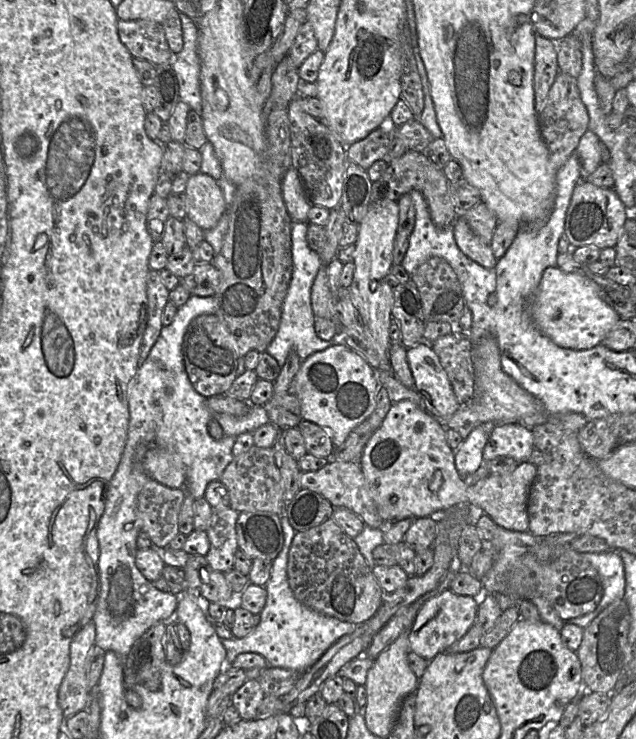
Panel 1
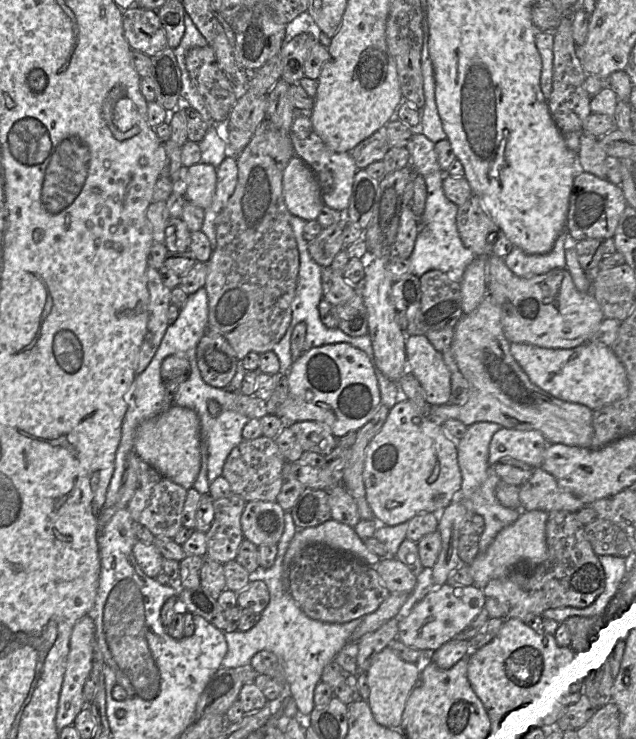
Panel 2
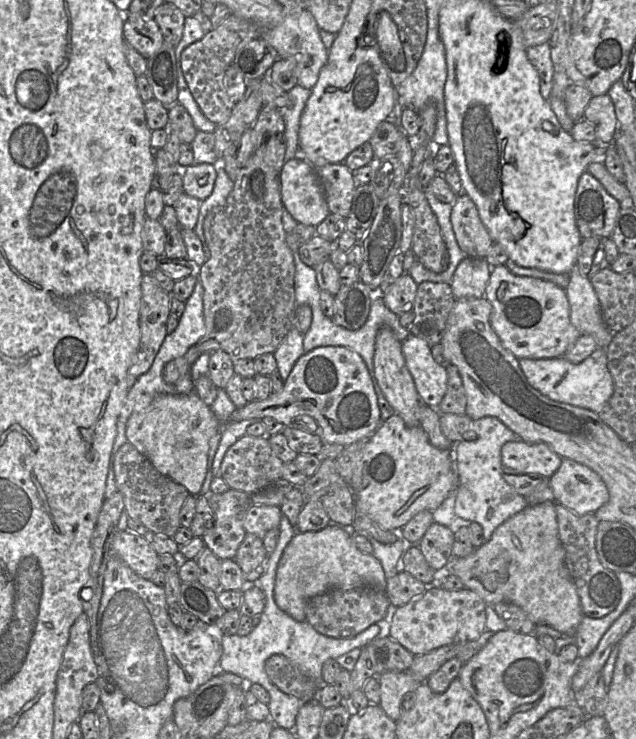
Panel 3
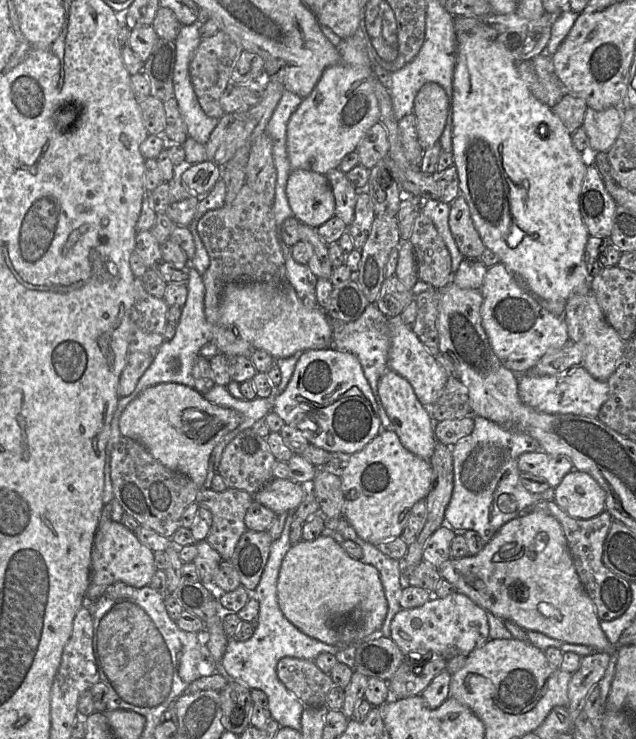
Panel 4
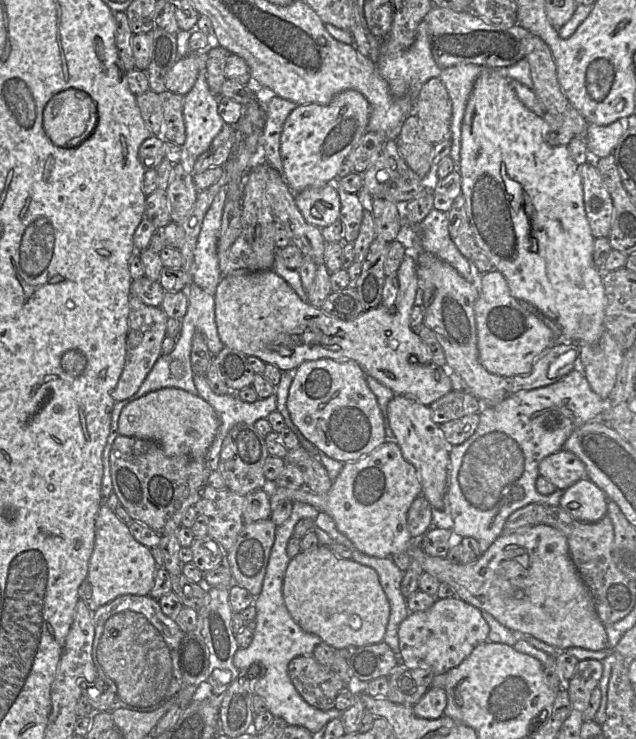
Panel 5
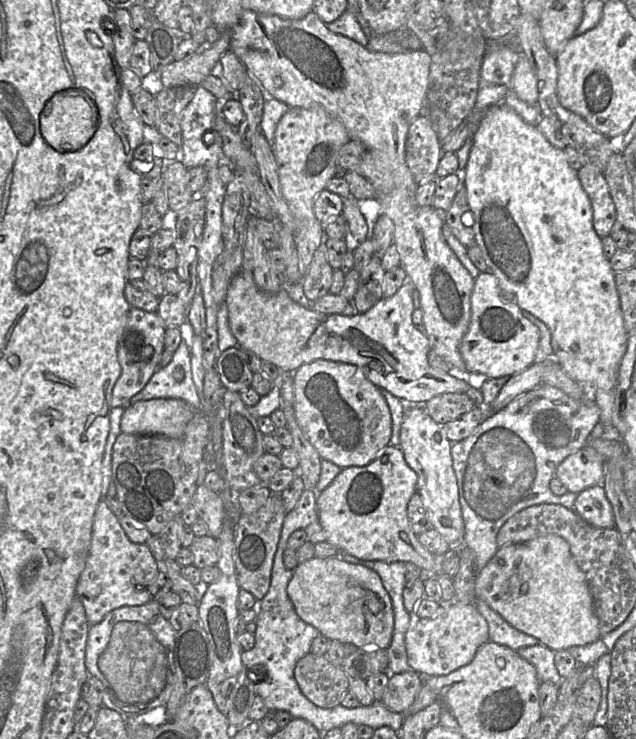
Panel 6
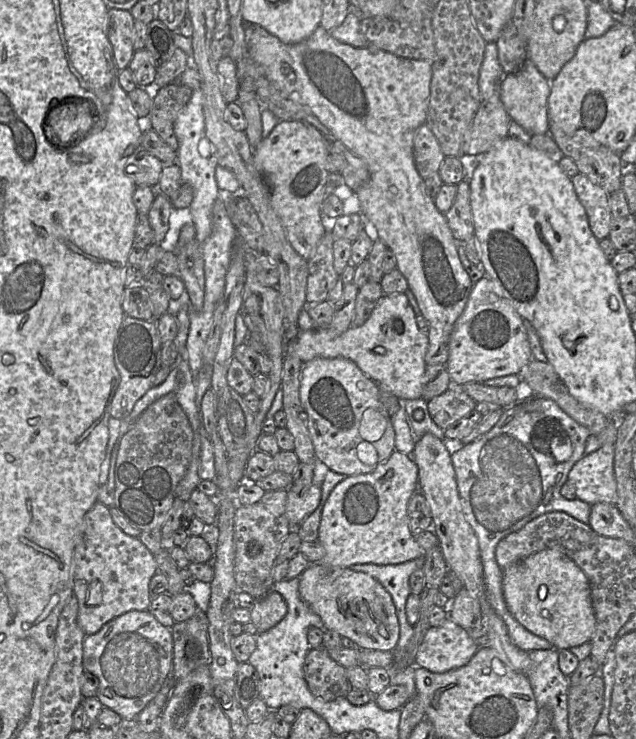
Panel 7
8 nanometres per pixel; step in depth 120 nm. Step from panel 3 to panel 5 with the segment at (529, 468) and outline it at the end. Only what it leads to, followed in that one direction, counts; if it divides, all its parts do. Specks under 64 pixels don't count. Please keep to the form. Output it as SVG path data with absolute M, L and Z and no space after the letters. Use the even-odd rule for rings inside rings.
M560 450L545 457L539 464L539 476L565 490L577 481L587 478L584 463L574 453Z

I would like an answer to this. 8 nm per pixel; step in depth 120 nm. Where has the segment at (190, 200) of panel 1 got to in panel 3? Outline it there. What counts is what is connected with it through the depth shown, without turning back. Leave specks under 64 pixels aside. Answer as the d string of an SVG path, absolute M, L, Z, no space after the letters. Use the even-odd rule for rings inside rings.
M194 164L181 170L184 193L201 201L207 199L214 188L218 165Z

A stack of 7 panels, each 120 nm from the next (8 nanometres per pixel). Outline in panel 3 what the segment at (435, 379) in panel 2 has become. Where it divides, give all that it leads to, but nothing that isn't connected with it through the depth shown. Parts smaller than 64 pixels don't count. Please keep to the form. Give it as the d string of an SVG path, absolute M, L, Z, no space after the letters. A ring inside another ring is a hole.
M413 335L402 342L402 353L421 402L437 408L447 390L446 369L433 359L427 342Z

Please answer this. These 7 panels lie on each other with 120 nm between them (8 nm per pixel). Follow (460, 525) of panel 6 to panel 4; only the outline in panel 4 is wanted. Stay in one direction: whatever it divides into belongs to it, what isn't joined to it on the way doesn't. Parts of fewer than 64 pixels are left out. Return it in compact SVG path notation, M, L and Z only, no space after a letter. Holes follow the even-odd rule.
M389 368L379 380L378 394L392 424L392 430L399 437L403 447L420 458L430 460L437 442L434 433L435 421L430 413L430 408L421 404L413 387L405 378Z

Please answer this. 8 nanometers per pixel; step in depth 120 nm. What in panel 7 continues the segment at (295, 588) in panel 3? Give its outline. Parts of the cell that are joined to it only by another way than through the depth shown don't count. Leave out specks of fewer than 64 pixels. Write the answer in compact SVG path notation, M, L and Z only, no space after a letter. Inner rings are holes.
M310 564L299 578L299 594L309 608L317 614L326 629L354 641L361 649L393 651L398 643L400 627L396 608L389 592L370 575L350 568Z

